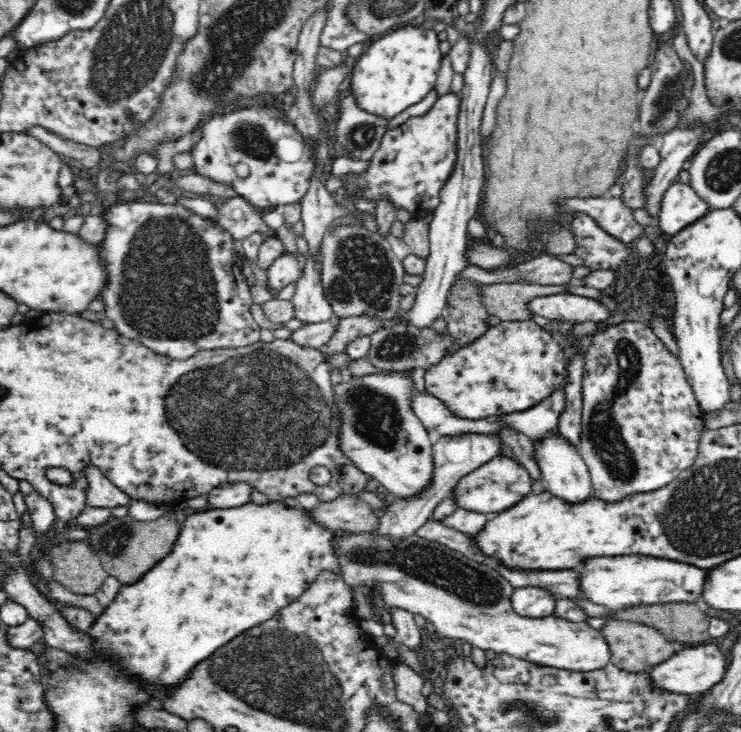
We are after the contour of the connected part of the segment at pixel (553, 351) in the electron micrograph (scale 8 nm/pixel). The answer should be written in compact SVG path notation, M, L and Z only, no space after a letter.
M502 321L458 352L444 356L435 365L427 369L424 380L427 394L437 398L452 416L464 420L496 418L497 415L508 415L522 412L543 398L550 396L553 390L562 389L567 375L567 359L562 351L559 338L540 328L534 321Z

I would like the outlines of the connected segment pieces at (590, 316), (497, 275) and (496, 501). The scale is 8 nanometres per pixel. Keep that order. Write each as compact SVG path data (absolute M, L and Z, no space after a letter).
M567 292L540 296L540 298L534 298L532 302L528 305L530 305L533 314L543 316L554 323L578 325L592 322L602 324L613 314L611 310L596 303L592 298L572 295Z
M550 254L542 255L519 263L484 269L472 263L466 270L462 270L456 278L474 279L483 285L500 283L537 284L538 286L568 285L571 276L571 266Z
M496 456L480 468L459 478L450 495L456 506L464 510L498 514L530 494L531 484L529 472L518 461L510 457Z

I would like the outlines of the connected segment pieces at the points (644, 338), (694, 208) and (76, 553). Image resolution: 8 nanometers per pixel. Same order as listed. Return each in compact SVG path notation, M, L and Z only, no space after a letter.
M625 322L620 325L599 329L595 334L590 335L584 343L586 364L582 378L583 405L578 449L588 467L589 475L592 479L591 484L595 488L595 497L612 502L612 500L622 500L627 494L633 492L650 492L664 488L675 478L678 478L680 472L692 466L693 460L697 457L698 443L706 429L705 414L702 413L702 407L700 407L700 402L694 395L692 385L687 381L683 364L679 361L679 357L674 357L666 349L662 340L654 335L652 329L646 328L640 322Z
M677 182L664 193L656 220L664 235L675 235L709 210L709 206L689 185Z
M61 539L52 548L53 579L74 594L90 595L98 592L107 578L98 556L86 540L74 542Z

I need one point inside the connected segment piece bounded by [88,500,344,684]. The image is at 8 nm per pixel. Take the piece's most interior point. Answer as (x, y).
(231, 569)

